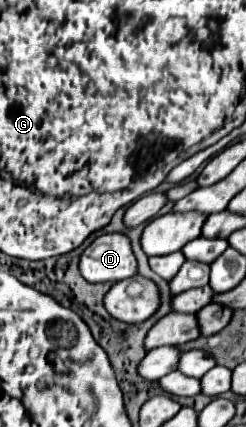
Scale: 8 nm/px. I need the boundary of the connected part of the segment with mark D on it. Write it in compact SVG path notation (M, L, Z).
M100 234L80 256L80 274L88 282L118 282L136 274L136 258L126 234Z

